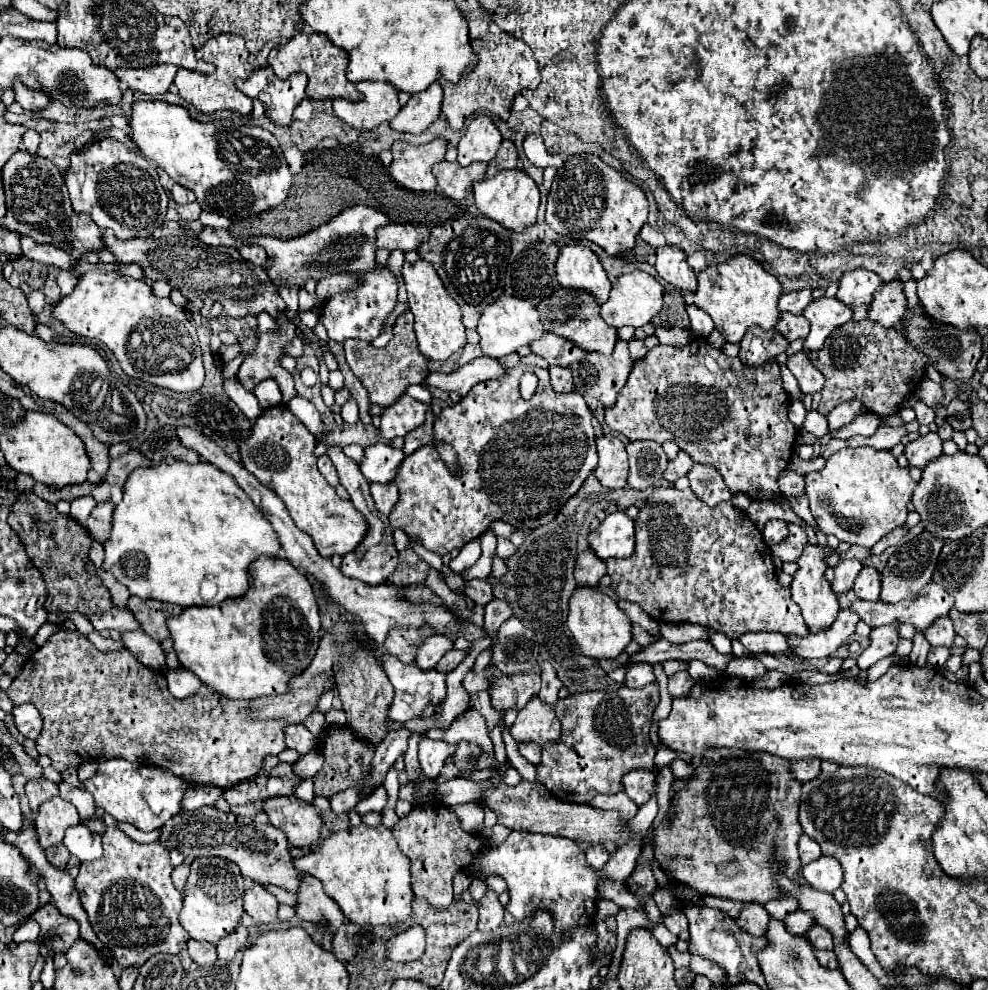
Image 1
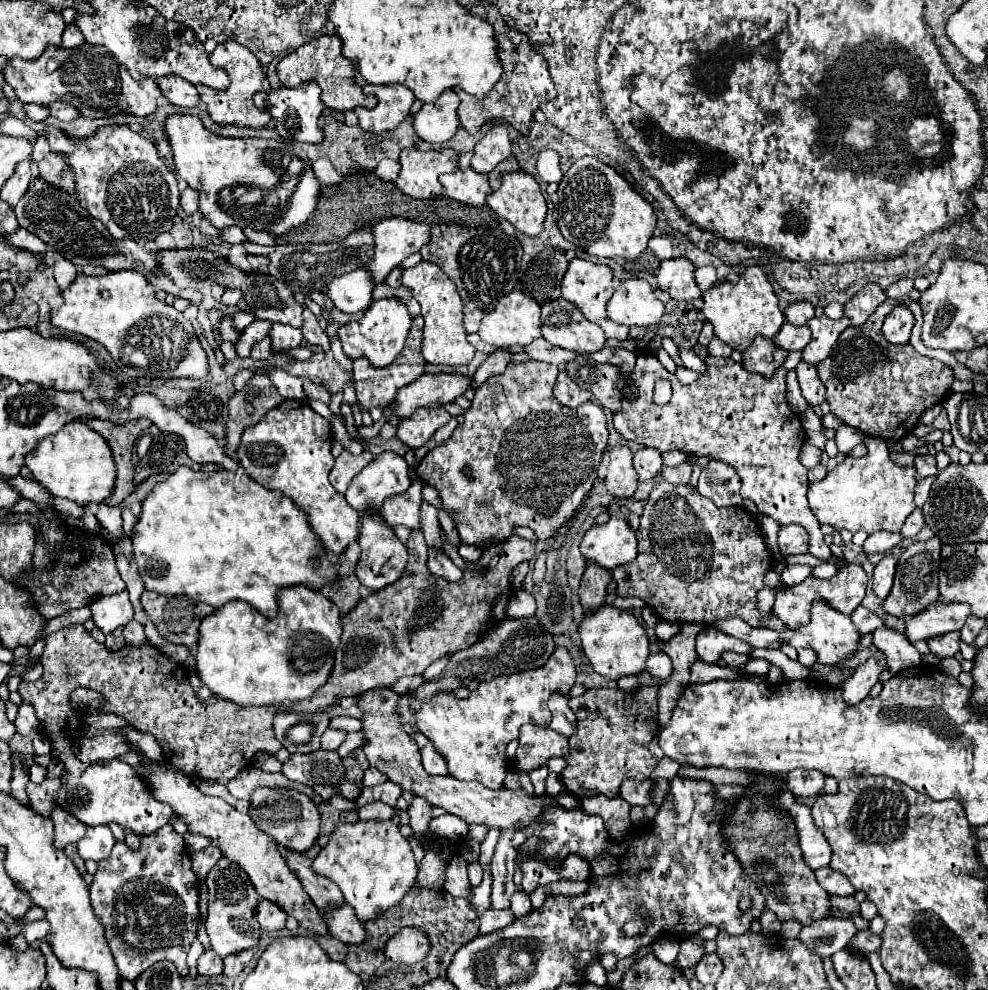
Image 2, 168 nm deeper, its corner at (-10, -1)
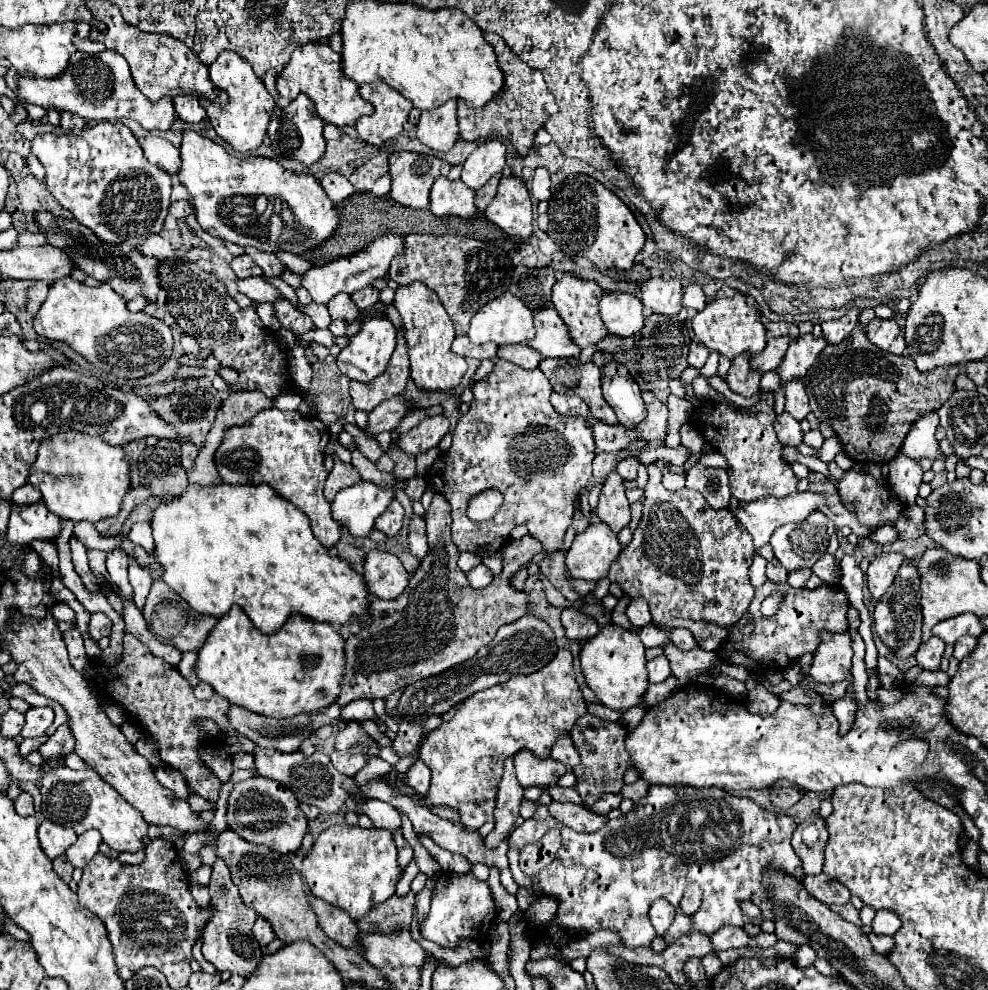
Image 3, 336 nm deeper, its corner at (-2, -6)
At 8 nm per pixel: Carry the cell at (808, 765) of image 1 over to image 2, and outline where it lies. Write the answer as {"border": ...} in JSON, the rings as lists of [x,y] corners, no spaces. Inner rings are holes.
{"border":[[[791,771],[787,775],[787,789],[797,797],[817,797],[823,793],[821,771]]]}

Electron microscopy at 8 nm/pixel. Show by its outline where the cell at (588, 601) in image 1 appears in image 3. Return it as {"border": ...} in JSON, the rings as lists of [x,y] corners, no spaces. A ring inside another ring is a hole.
{"border":[[[607,624],[601,628],[589,644],[581,644],[581,670],[587,686],[595,692],[601,704],[625,712],[633,706],[643,704],[643,694],[649,688],[649,676],[645,668],[645,646],[639,636],[631,630],[625,630],[617,624]]]}

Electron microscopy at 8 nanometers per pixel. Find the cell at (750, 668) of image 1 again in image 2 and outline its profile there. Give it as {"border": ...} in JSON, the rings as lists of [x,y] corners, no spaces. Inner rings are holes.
{"border":[[[727,651],[725,655],[723,655],[723,659],[725,659],[725,663],[729,665],[729,667],[739,667],[739,669],[743,669],[745,665],[747,665],[747,655],[741,655],[741,653],[731,653],[731,651]]]}

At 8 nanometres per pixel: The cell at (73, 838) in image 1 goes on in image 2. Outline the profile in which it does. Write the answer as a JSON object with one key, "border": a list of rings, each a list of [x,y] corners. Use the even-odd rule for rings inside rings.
{"border":[[[97,825],[97,827],[87,827],[87,833],[77,841],[79,855],[87,861],[101,861],[107,859],[111,849],[115,845],[115,837],[109,831],[107,825]]]}

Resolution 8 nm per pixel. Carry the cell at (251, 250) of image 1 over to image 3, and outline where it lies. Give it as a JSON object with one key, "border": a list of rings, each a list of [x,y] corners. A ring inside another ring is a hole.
{"border":[[[249,256],[233,258],[231,268],[233,268],[233,272],[237,274],[237,278],[249,278],[249,276],[261,276],[261,274],[263,274],[261,268],[259,268]]]}

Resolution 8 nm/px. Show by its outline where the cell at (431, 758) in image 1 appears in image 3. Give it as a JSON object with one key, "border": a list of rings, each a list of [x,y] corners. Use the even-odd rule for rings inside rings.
{"border":[[[417,760],[411,766],[411,770],[405,774],[405,782],[421,796],[427,794],[429,780],[431,780],[431,772],[429,772],[429,768],[425,768],[425,764],[421,764],[421,760]]]}

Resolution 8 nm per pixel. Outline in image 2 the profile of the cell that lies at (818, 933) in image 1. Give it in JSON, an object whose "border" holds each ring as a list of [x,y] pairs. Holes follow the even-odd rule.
{"border":[[[859,931],[855,935],[855,939],[849,943],[849,949],[859,951],[861,955],[867,955],[871,951],[877,951],[881,947],[881,937],[869,935],[869,931]]]}

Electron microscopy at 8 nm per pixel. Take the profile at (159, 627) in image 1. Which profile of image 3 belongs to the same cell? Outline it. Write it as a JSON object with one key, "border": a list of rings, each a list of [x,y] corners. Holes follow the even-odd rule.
{"border":[[[155,580],[145,604],[145,622],[147,628],[153,632],[153,636],[157,636],[157,640],[165,644],[173,644],[175,648],[181,648],[181,652],[187,652],[187,650],[199,650],[205,644],[209,632],[217,624],[217,618],[195,612],[163,580]]]}

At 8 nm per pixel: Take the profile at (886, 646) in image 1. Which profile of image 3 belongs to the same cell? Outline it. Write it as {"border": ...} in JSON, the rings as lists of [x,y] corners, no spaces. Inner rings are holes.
{"border":[[[849,688],[847,694],[841,700],[833,702],[833,714],[839,720],[839,732],[841,732],[841,736],[845,736],[845,732],[849,732],[849,728],[853,726],[855,712],[857,712],[855,692],[853,692],[853,688]]]}

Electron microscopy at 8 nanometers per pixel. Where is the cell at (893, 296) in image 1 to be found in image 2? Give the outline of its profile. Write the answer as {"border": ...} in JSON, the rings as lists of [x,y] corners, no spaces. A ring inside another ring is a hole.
{"border":[[[895,305],[883,321],[883,335],[891,343],[907,343],[913,323],[915,319],[913,313],[907,309],[907,305]]]}

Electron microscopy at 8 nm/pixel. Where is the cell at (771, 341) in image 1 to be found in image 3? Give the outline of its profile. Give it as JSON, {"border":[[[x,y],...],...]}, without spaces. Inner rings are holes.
{"border":[[[741,354],[731,362],[727,384],[735,394],[741,394],[745,398],[759,392],[759,378],[757,372],[749,372],[749,354]]]}

